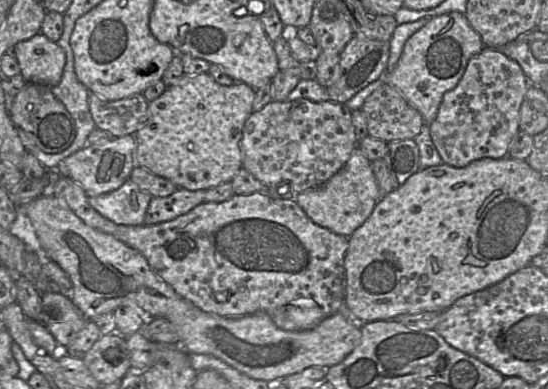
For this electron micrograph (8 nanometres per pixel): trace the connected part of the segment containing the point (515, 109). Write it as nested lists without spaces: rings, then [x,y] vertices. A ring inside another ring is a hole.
[[[485,47],[471,57],[460,81],[443,95],[436,117],[428,125],[442,163],[454,167],[465,167],[470,162],[482,158],[507,157],[510,145],[520,130],[520,108],[529,83],[520,65],[499,49]]]

